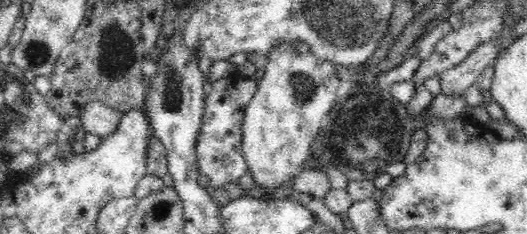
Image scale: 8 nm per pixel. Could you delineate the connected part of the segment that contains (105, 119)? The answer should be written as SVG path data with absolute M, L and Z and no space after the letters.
M103 102L88 103L78 114L82 126L87 133L107 138L115 132L124 113L106 106Z

